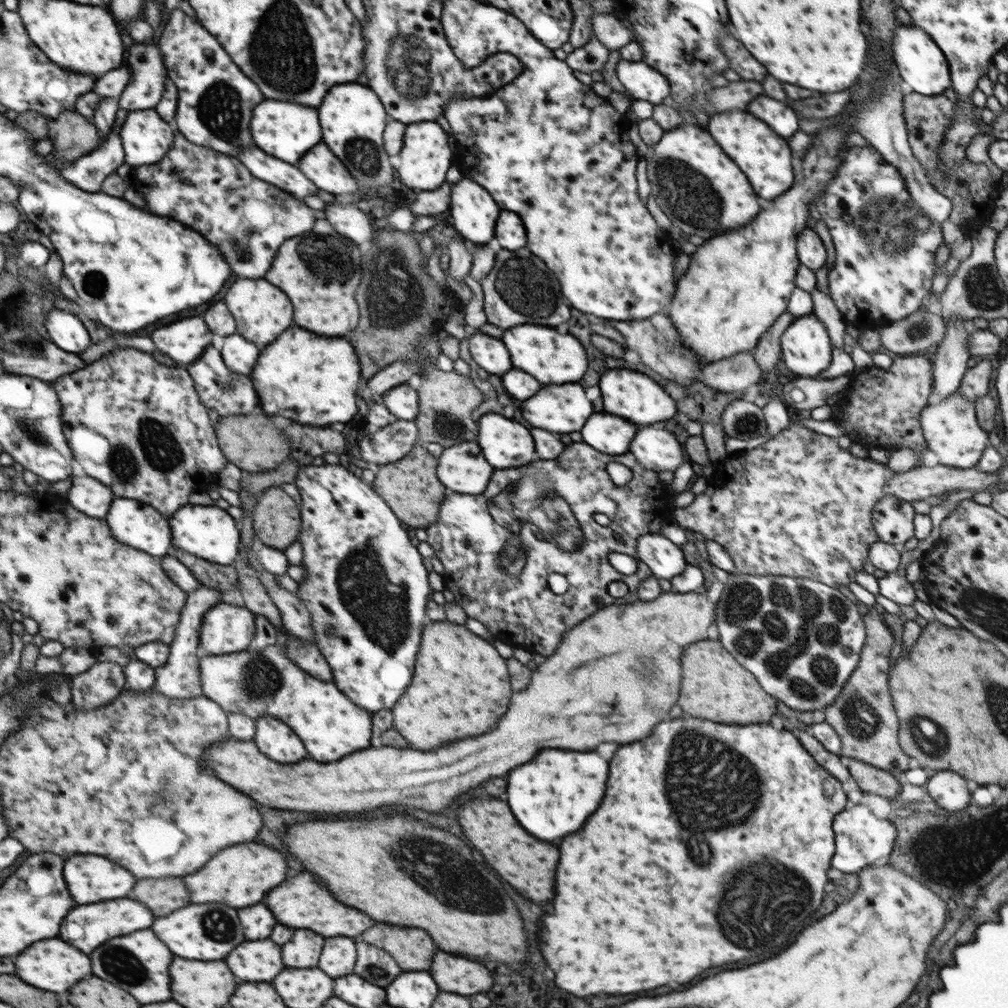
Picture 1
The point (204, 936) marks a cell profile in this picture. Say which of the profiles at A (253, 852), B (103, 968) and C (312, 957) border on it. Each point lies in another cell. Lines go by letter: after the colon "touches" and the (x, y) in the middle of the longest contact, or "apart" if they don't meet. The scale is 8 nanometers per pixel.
A: touches (217, 902)
B: touches (162, 940)
C: apart

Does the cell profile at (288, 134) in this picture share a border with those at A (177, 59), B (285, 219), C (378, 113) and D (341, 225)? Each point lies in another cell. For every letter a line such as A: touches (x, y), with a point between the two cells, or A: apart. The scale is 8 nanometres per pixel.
A: touches (251, 122)
B: apart
C: touches (320, 124)
D: apart

